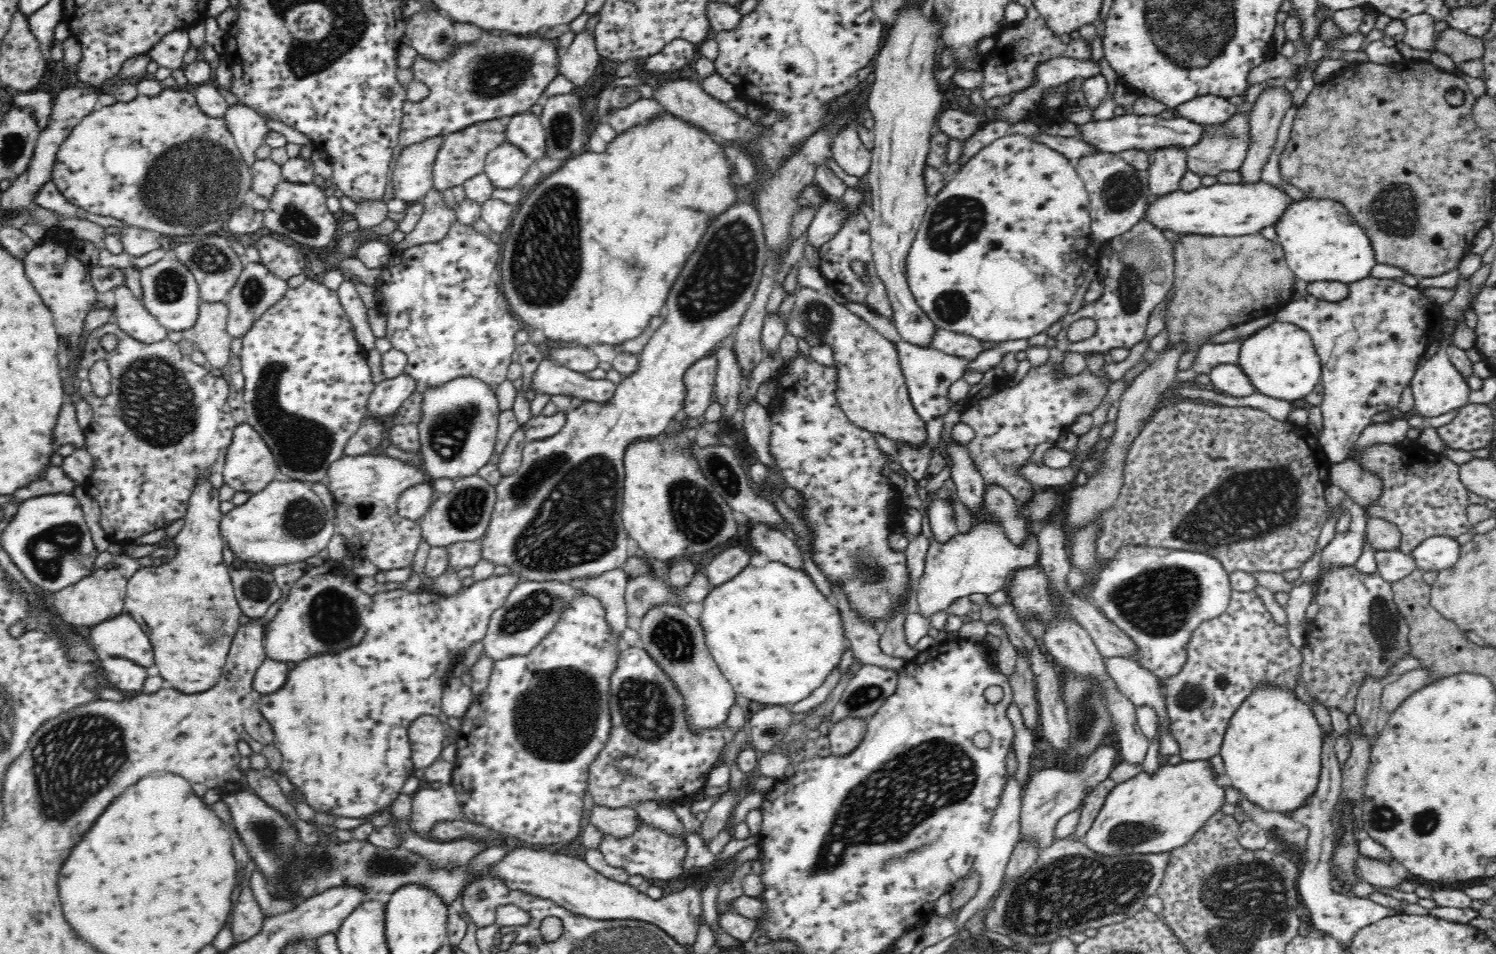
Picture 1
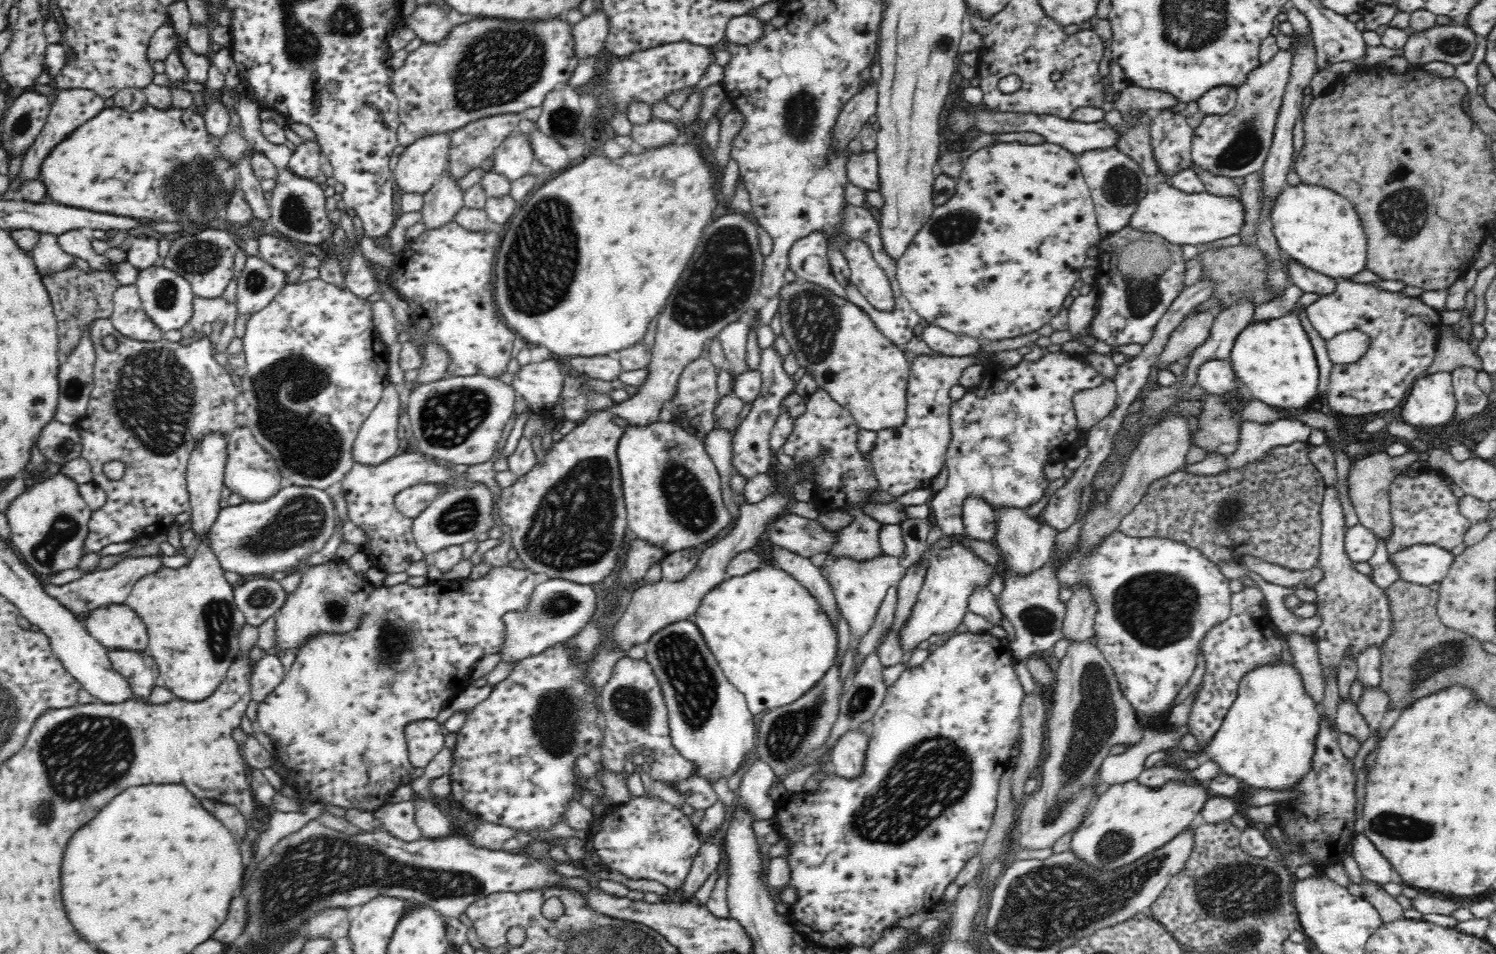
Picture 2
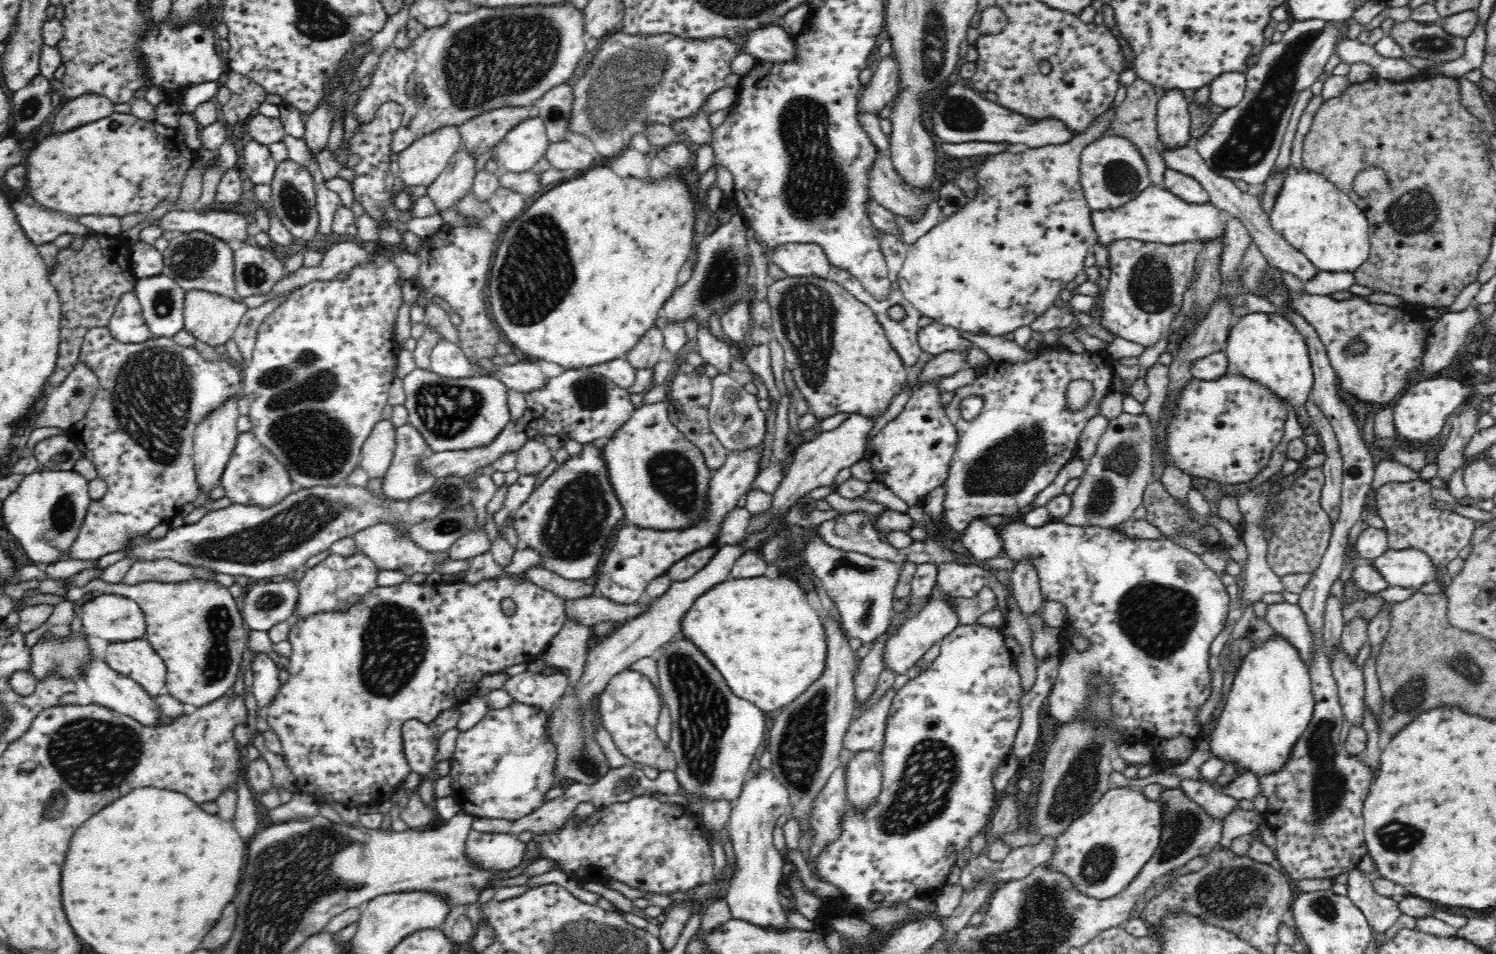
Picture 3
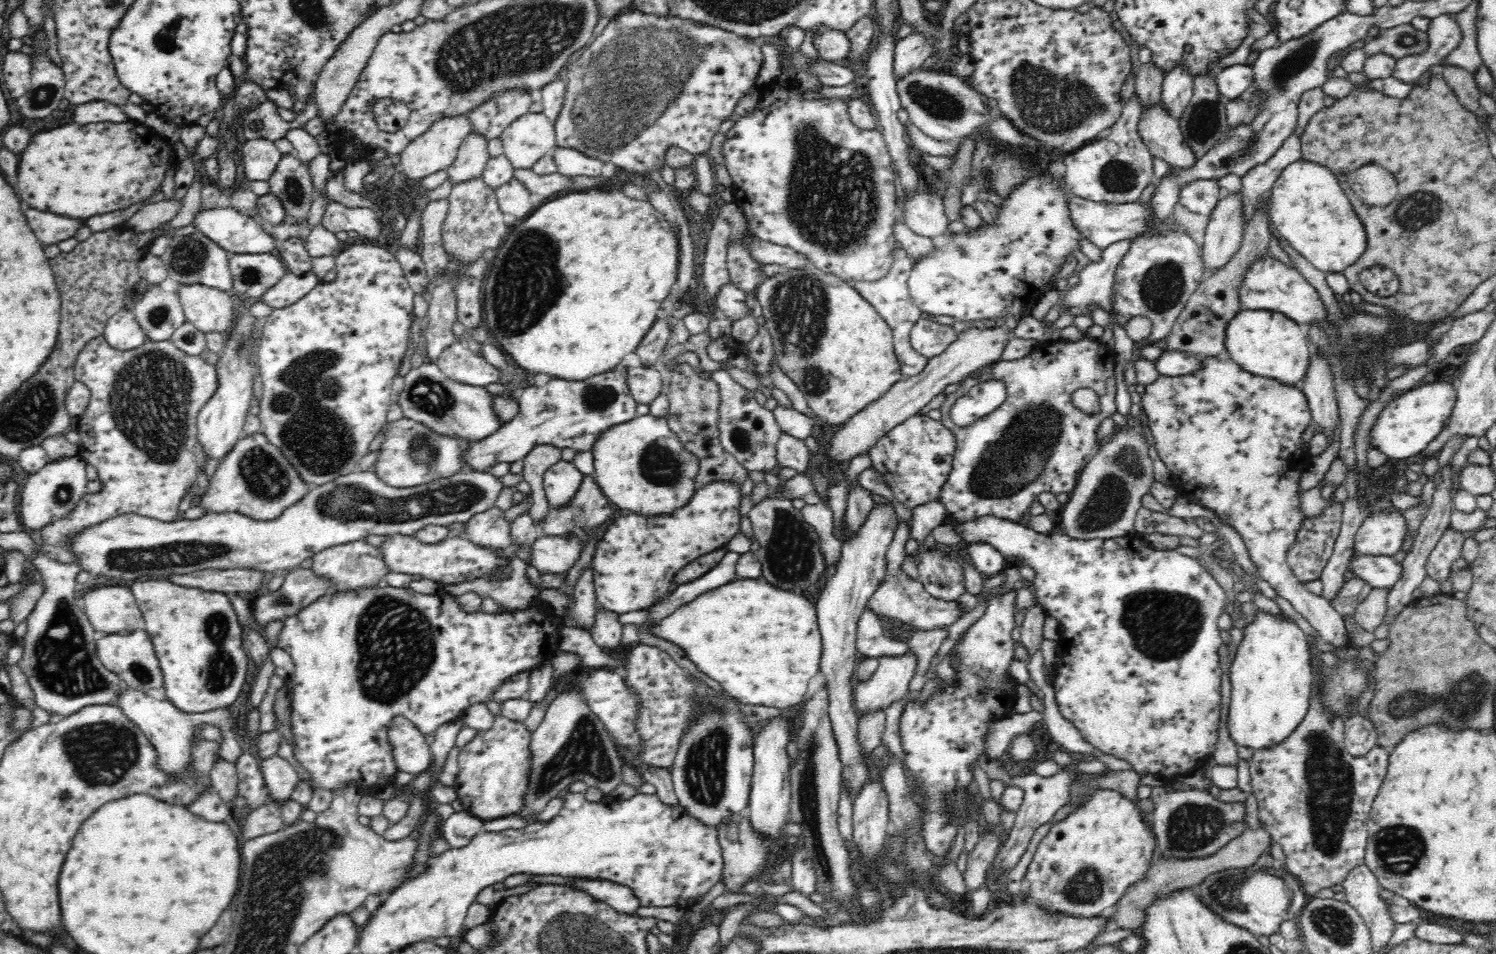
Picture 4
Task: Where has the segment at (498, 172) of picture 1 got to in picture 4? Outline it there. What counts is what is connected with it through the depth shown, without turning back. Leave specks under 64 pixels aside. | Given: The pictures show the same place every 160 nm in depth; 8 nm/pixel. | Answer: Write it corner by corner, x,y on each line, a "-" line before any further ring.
528,113
514,120
501,135
503,155
512,168
532,169
556,147
554,125
542,113

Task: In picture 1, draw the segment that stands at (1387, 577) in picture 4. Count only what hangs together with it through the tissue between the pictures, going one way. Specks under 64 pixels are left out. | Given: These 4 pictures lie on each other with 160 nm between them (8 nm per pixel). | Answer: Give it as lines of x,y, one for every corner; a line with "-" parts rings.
1436,535
1421,542
1412,550
1418,568
1423,572
1441,571
1454,566
1461,554
1461,545
1457,537

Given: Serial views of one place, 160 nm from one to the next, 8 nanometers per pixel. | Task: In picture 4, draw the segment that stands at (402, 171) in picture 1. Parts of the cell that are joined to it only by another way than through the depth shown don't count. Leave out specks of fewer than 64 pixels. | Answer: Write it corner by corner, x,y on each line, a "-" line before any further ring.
466,115
440,118
422,136
418,136
398,154
400,160
398,160
397,169
403,170
406,178
410,180
422,180
425,176
430,176
435,172
446,171
454,162
463,140
472,132

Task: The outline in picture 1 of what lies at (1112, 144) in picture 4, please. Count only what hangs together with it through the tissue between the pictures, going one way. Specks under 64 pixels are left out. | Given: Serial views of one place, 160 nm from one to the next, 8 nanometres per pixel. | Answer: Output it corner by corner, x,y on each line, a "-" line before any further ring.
1104,152
1077,159
1074,167
1089,196
1088,208
1093,240
1101,244
1116,239
1145,219
1149,206
1148,196
1151,194
1144,176
1146,172
1140,172
1124,162
1117,153

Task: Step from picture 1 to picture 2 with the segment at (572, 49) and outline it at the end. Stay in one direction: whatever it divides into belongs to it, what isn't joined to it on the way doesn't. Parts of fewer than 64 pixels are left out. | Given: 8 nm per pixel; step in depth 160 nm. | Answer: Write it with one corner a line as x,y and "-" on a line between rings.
594,9
591,14
571,28
574,43
574,54
578,60
596,58
598,52
604,50
608,34
608,17
603,11

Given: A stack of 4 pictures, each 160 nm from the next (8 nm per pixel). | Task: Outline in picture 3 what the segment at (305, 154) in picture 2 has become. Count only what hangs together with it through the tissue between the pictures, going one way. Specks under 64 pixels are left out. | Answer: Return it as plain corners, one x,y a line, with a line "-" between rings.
326,106
316,108
316,112
312,112
308,120
305,122
303,139
306,143
310,156
320,154
322,150
328,147
328,136
332,126
331,112

